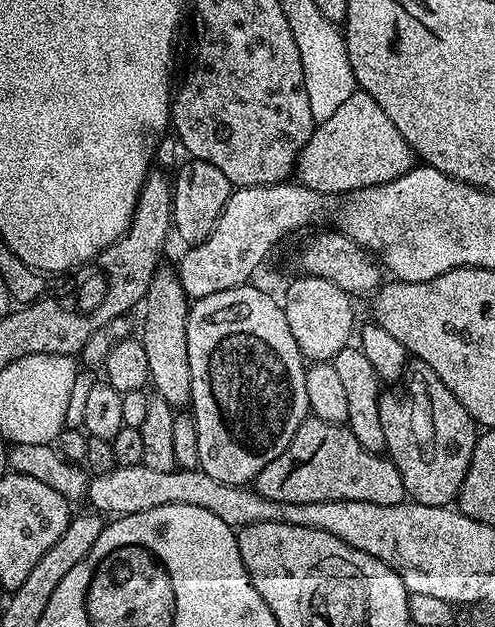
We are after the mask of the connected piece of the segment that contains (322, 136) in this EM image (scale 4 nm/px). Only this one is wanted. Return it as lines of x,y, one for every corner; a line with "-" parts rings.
356,89
328,121
315,126
308,145
304,145
298,155
296,179
303,187
319,191
321,195
341,197
365,187
396,181
396,177
415,166
414,150
400,137
400,129
392,125
384,109
380,109
366,91

